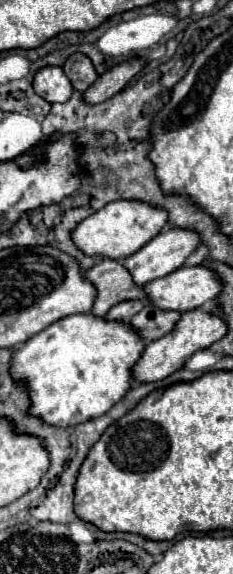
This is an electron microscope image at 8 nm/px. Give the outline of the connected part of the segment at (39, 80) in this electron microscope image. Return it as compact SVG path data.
M46 66L34 76L34 90L38 96L42 96L46 102L66 102L74 88L70 80L66 78L64 70L58 66Z

